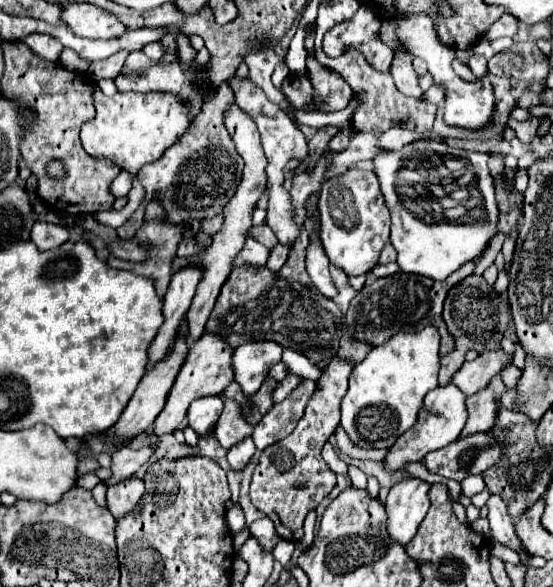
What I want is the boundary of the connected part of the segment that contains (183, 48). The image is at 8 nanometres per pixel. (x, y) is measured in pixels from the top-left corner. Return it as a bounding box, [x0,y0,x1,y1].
[176,36,196,68]

